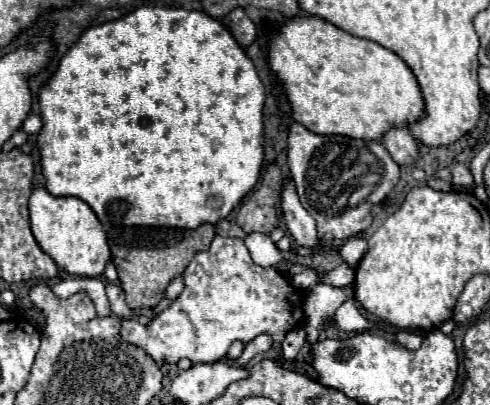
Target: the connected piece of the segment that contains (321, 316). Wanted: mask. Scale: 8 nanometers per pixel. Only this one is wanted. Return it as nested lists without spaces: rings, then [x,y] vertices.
[[[314,285],[304,293],[304,329],[308,333],[308,345],[312,347],[318,341],[322,331],[322,323],[334,317],[334,311],[348,299],[352,299],[352,285],[348,287],[332,287],[332,285]]]

